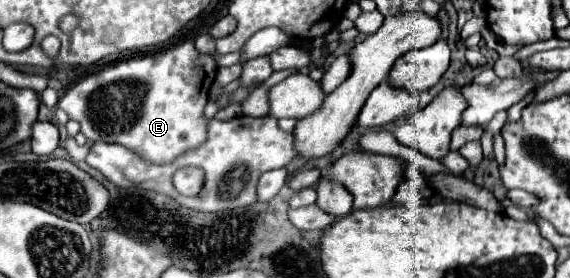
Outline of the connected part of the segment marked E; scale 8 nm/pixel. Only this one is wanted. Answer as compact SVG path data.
M185 41L184 43L178 44L167 50L157 52L155 54L146 54L134 58L130 58L123 62L115 63L113 66L107 66L105 70L97 72L97 74L91 74L87 76L85 80L77 82L73 88L69 88L65 92L65 96L59 100L57 108L65 110L69 114L71 120L77 120L81 124L81 132L87 136L87 140L103 140L103 142L117 142L117 144L125 144L129 150L141 154L145 160L149 162L155 162L155 164L169 164L173 162L179 154L191 150L191 148L197 148L199 144L205 142L205 136L207 136L207 118L203 116L203 108L207 104L207 96L209 96L209 88L213 84L213 78L215 78L215 72L217 72L217 66L215 66L215 60L209 56L209 54L199 54L195 50L195 46L190 41Z

